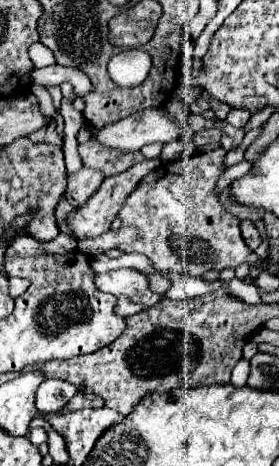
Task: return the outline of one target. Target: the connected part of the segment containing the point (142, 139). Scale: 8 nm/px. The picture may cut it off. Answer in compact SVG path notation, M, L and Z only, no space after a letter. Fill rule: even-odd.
M163 108L137 112L135 116L127 116L113 124L97 130L95 140L107 148L121 152L137 152L153 142L171 142L181 136L181 130L173 120L165 116Z

